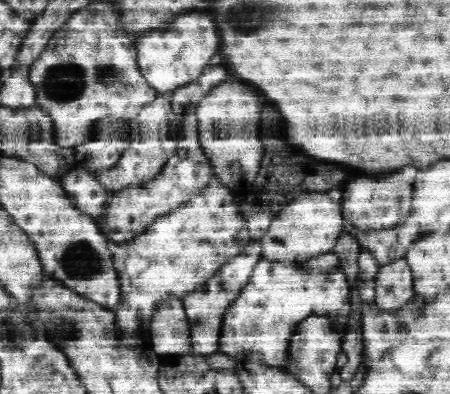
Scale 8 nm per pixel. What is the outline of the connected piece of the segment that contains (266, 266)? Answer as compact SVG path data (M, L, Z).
M262 258L255 265L248 285L242 289L240 295L237 297L237 300L225 313L219 350L229 353L234 359L236 359L236 363L239 365L243 364L246 359L248 359L248 361L262 361L262 363L266 363L267 366L272 365L272 367L274 367L274 365L282 365L282 363L286 361L286 353L288 353L289 343L288 339L292 337L294 332L292 329L296 329L300 321L302 321L305 317L308 317L308 315L326 315L326 313L328 315L335 315L339 323L342 323L342 329L344 329L346 315L348 315L348 288L348 279L346 279L345 273L340 271L339 267L334 267L334 269L320 269L319 267L311 267L306 260L296 262L273 262L266 258Z

